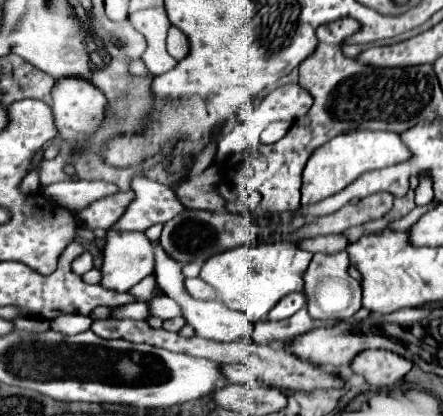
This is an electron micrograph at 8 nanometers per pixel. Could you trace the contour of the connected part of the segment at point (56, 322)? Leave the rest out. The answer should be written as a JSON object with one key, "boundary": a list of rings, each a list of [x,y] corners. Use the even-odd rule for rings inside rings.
{"boundary":[[[59,314],[57,318],[51,320],[51,328],[57,332],[65,332],[65,334],[79,334],[83,330],[87,330],[91,326],[93,320],[89,320],[89,316],[81,316],[81,314]]]}

